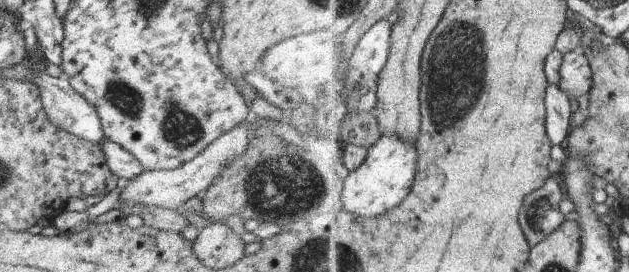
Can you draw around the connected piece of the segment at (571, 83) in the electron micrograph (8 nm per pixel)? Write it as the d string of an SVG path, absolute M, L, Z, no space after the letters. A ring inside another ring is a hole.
M580 48L565 54L561 65L561 82L558 85L562 91L579 101L580 96L592 92L593 78L591 63Z

